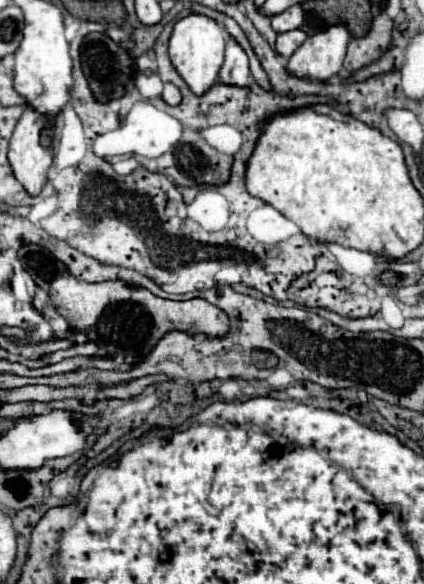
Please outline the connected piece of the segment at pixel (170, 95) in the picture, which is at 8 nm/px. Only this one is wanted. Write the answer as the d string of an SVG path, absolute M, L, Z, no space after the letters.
M164 84L164 92L162 92L162 100L170 106L178 106L182 96L180 96L180 90L174 86L174 84Z

